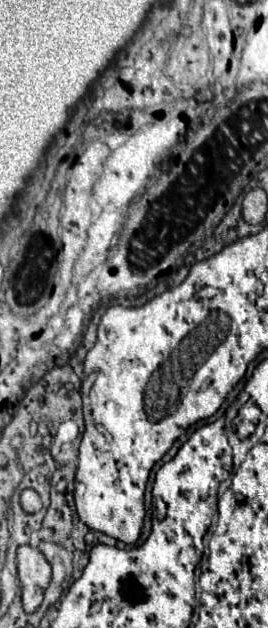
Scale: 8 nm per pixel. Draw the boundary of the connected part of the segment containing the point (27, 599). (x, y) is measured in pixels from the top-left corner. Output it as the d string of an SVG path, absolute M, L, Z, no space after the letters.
M23 544L17 550L17 570L23 588L23 608L35 612L49 586L51 566L39 548Z

